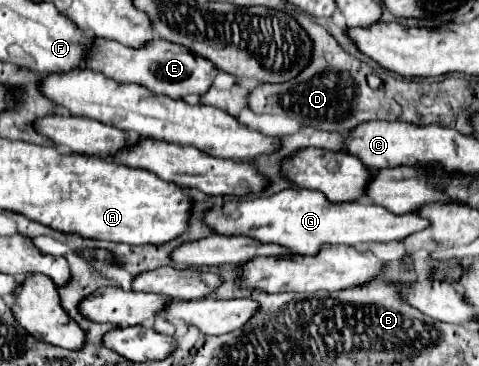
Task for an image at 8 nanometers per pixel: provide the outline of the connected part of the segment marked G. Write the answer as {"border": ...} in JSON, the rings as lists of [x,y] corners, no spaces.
{"border":[[[282,190],[274,196],[260,196],[256,200],[238,200],[224,204],[222,212],[208,210],[204,216],[206,224],[214,226],[218,234],[244,234],[260,242],[274,242],[294,250],[296,254],[314,256],[324,244],[366,244],[366,242],[402,242],[414,232],[430,226],[426,218],[418,214],[394,214],[372,202],[330,202],[318,190]]]}

